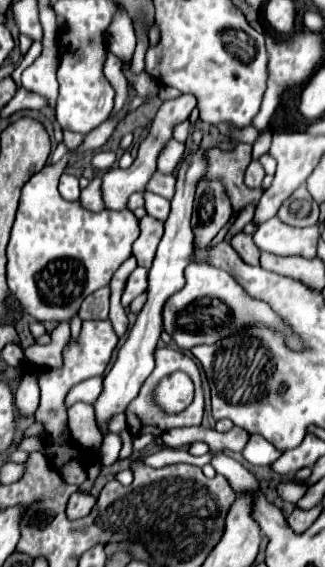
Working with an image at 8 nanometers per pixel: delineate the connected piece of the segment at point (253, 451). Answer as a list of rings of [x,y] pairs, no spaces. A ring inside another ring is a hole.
[[[254,434],[254,436],[250,436],[250,440],[248,440],[248,444],[246,444],[242,456],[244,456],[250,464],[268,466],[270,462],[274,462],[274,460],[280,456],[280,452],[278,452],[266,438]]]

